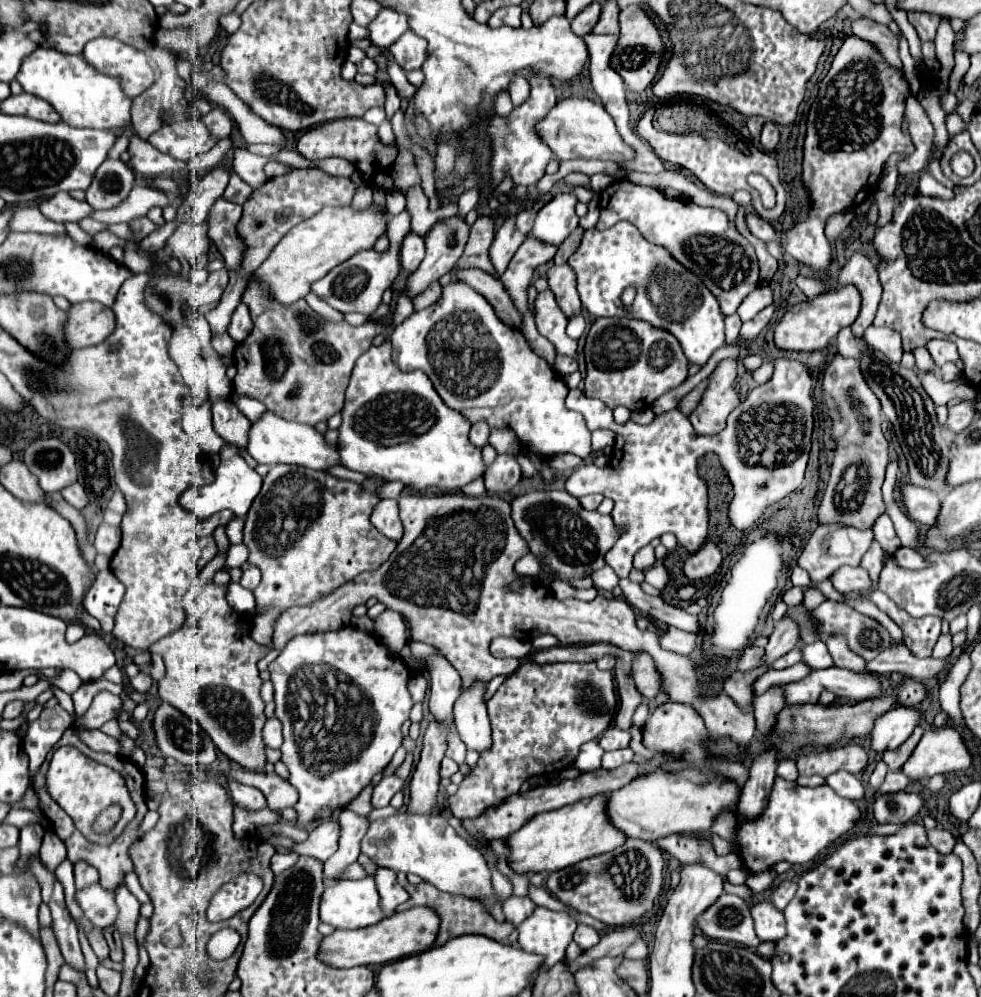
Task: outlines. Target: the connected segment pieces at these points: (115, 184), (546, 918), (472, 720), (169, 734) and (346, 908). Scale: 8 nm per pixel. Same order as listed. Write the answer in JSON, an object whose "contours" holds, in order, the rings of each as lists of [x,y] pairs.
{"contours":[[[[107,159],[99,165],[91,187],[87,189],[87,203],[93,209],[113,209],[131,191],[135,181],[133,169],[121,159]]],[[[537,907],[529,919],[519,925],[519,945],[527,953],[543,957],[541,969],[551,969],[563,961],[567,945],[573,941],[577,923],[565,915],[545,907]]],[[[475,681],[455,701],[455,725],[459,737],[467,745],[467,749],[473,749],[477,753],[491,747],[491,725],[487,717],[485,689],[487,683]]],[[[161,703],[153,719],[159,749],[185,767],[209,767],[217,759],[217,749],[207,733],[175,707]]],[[[363,877],[363,879],[341,879],[325,887],[321,905],[319,905],[319,917],[323,923],[335,927],[335,929],[361,929],[375,925],[383,919],[383,911],[379,909],[379,895],[375,887],[373,877]]]]}

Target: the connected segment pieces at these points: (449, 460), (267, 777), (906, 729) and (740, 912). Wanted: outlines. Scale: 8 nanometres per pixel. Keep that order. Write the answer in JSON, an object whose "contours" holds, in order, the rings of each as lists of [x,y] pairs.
{"contours":[[[[389,341],[371,347],[357,359],[345,393],[343,423],[339,427],[341,461],[345,467],[367,475],[379,475],[387,481],[401,481],[403,485],[411,485],[415,491],[437,487],[441,493],[457,493],[485,471],[481,449],[469,441],[469,429],[471,423],[467,417],[443,403],[423,371],[403,373],[393,365]]],[[[237,769],[237,771],[229,771],[229,777],[235,777],[237,781],[243,781],[245,785],[257,787],[265,795],[267,807],[273,811],[281,811],[285,807],[295,805],[295,799],[297,799],[295,789],[291,789],[291,783],[283,777],[279,777],[275,771],[259,773],[259,771]]],[[[897,707],[883,713],[871,729],[871,749],[877,753],[897,749],[901,743],[907,741],[917,723],[921,723],[919,709]]],[[[723,893],[715,905],[697,917],[697,927],[709,939],[735,941],[747,947],[757,947],[761,943],[753,931],[749,905],[737,895]]]]}

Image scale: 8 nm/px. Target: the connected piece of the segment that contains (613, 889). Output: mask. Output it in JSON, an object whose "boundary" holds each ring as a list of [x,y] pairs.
{"boundary":[[[627,839],[611,853],[603,853],[599,857],[579,861],[579,865],[571,865],[563,871],[551,873],[545,885],[551,895],[555,895],[571,909],[587,913],[593,919],[609,925],[621,925],[631,923],[633,919],[643,917],[651,911],[655,897],[659,895],[663,885],[661,869],[663,855],[657,845],[639,839]]]}

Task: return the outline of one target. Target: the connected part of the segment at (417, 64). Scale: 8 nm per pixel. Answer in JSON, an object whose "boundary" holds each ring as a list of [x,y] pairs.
{"boundary":[[[405,31],[399,41],[395,41],[395,45],[389,47],[389,51],[393,53],[395,61],[401,65],[403,71],[413,71],[413,69],[421,69],[425,57],[427,57],[427,41],[423,41],[419,35]]]}

